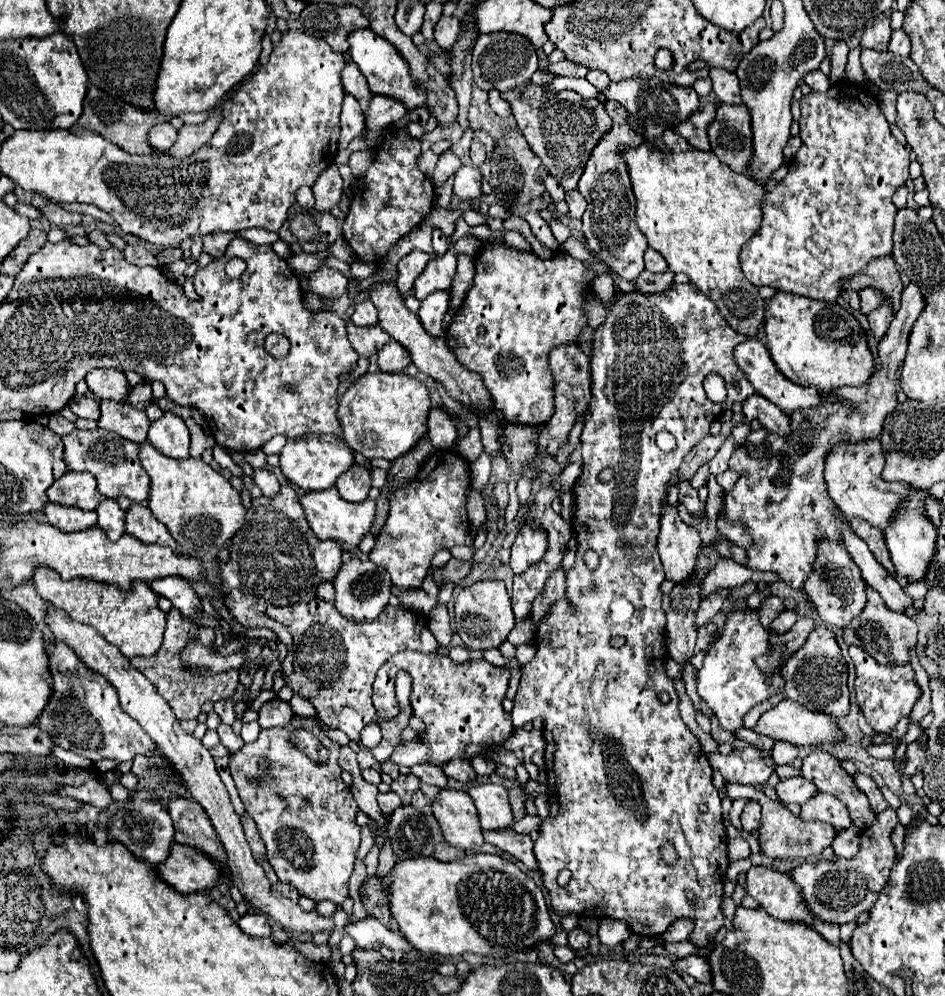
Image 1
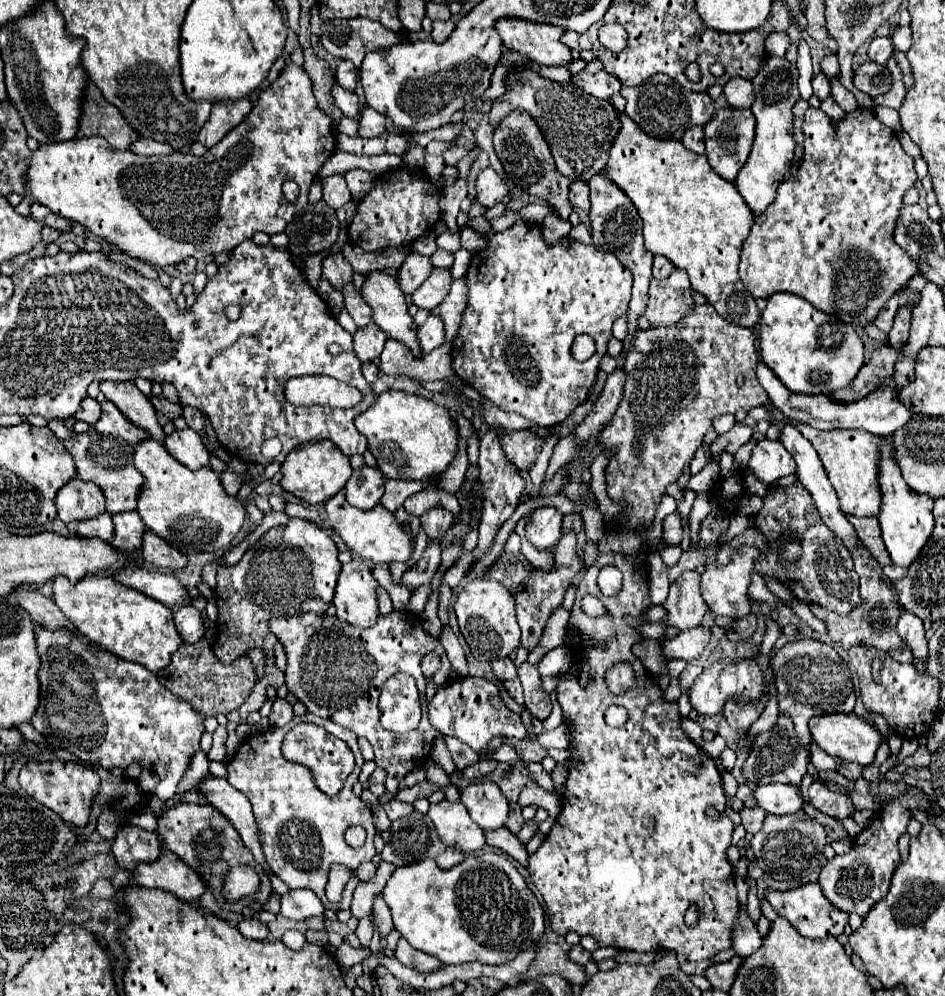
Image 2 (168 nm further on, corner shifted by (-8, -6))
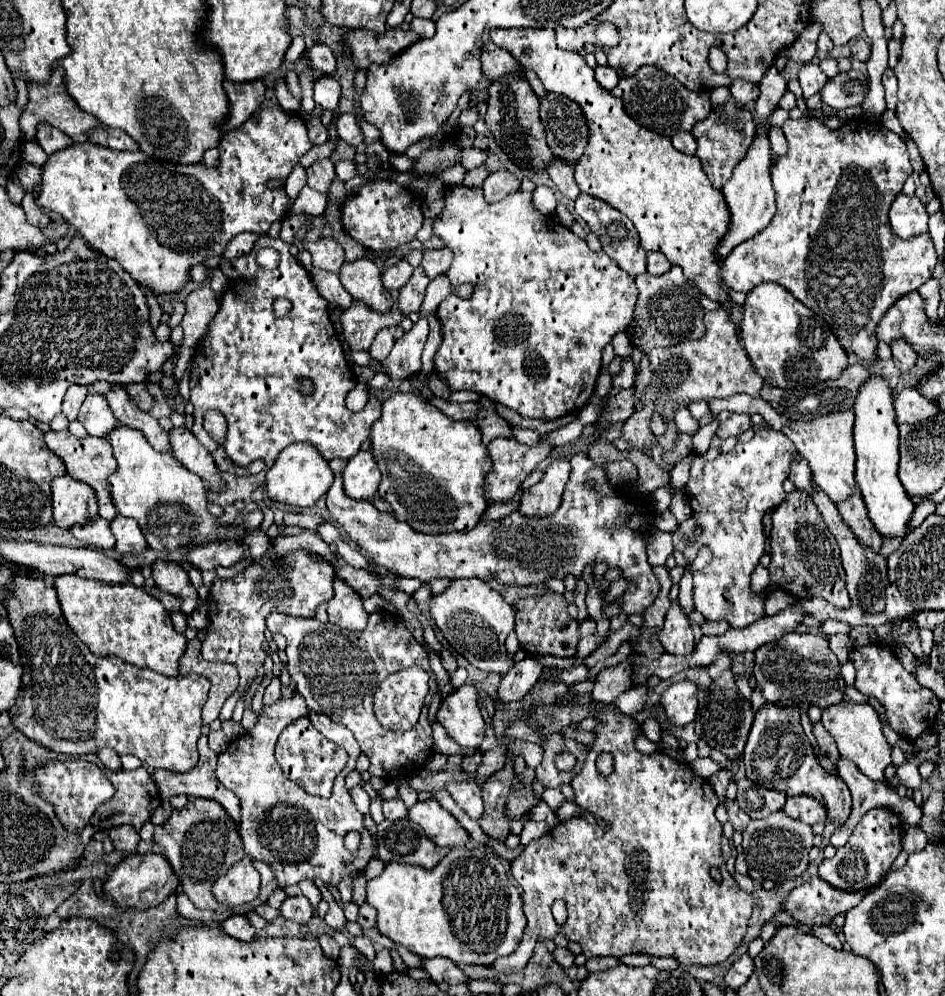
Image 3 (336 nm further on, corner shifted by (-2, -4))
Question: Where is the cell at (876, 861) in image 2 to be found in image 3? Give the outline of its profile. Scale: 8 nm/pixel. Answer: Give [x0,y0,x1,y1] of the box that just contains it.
[819,808,901,892]

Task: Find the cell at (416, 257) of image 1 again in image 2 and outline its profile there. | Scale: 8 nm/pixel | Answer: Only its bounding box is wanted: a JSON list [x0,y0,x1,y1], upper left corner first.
[397,252,433,296]

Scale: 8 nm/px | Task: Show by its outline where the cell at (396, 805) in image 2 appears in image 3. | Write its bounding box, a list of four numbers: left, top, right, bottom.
[383,798,407,820]

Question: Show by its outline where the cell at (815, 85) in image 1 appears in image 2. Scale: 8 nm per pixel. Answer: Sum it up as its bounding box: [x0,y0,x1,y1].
[811,74,831,100]

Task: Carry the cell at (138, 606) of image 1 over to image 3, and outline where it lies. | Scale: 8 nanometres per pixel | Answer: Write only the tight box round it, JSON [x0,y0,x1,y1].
[53,576,187,676]

